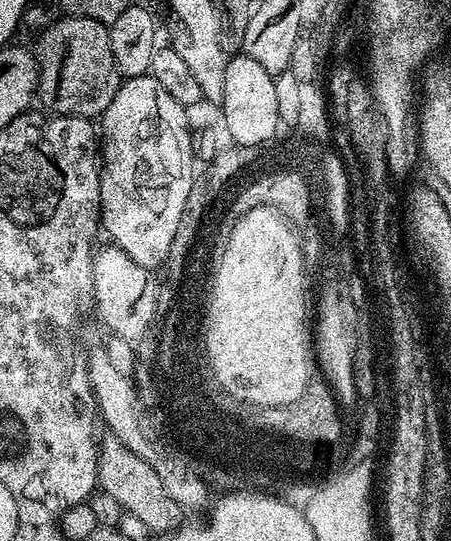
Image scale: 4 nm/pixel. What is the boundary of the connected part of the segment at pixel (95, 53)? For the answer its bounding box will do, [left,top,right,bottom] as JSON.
[32,16,120,119]

